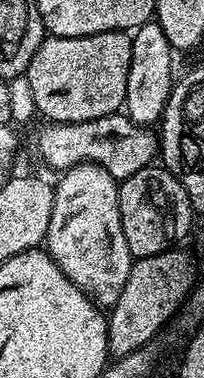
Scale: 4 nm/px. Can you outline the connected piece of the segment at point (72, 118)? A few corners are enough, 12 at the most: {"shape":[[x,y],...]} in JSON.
{"shape":[[132,35],[45,37],[26,72],[53,123],[125,106]]}

